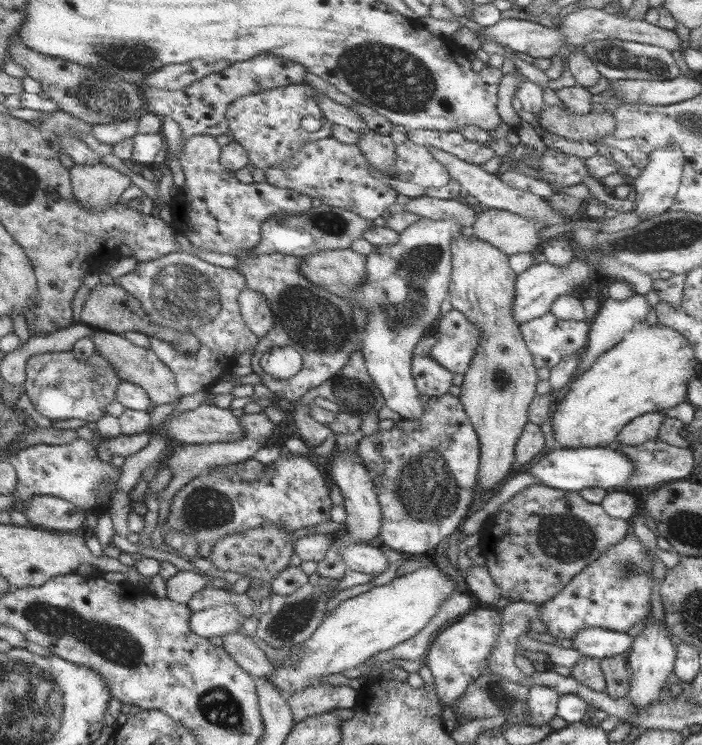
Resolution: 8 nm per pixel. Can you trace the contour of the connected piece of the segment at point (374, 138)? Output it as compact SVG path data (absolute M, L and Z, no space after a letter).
M367 129L364 134L360 134L356 146L374 169L381 171L385 176L394 177L396 145L390 136L380 135Z

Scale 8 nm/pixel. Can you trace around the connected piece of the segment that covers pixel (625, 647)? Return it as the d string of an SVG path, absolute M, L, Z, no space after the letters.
M586 628L574 636L572 649L584 657L598 660L608 659L612 656L622 656L630 651L635 640L624 632L612 632L605 628Z

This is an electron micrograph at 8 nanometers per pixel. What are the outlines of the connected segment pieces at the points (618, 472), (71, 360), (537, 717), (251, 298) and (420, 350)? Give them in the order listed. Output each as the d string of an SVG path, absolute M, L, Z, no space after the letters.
M590 446L584 448L559 448L547 453L543 458L536 463L530 470L526 472L534 475L540 484L549 486L550 488L560 489L563 491L579 492L583 488L603 488L607 490L622 490L635 471L635 464L624 453L612 449L610 447L596 447Z
M46 352L29 360L26 393L37 411L50 421L80 418L96 422L107 414L107 404L116 400L116 390L123 382L116 364L111 364L100 352L94 352L86 361L79 361L69 352Z
M532 686L528 692L527 720L533 727L548 723L557 715L559 695L548 686Z
M250 288L243 290L239 296L242 317L247 327L260 338L265 336L275 327L274 313L268 304L267 297Z
M433 333L420 339L414 350L411 366L416 388L421 394L430 397L448 394L454 378L453 372L446 370L438 364L437 360L430 358L429 350L438 342L438 339Z

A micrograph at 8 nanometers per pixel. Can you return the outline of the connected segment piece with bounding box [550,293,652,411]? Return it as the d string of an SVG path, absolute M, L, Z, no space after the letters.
M635 293L629 299L623 301L617 301L613 298L608 297L606 301L601 304L599 311L595 314L595 317L590 322L589 330L589 342L586 348L579 355L579 363L574 371L573 377L570 382L563 386L560 390L552 390L551 399L551 411L554 410L554 406L558 404L564 397L566 393L569 393L571 386L582 376L584 376L585 370L599 357L602 356L607 350L610 350L616 343L623 338L625 332L631 331L634 325L639 322L645 322L648 313L652 312L650 304L646 299L645 295Z

